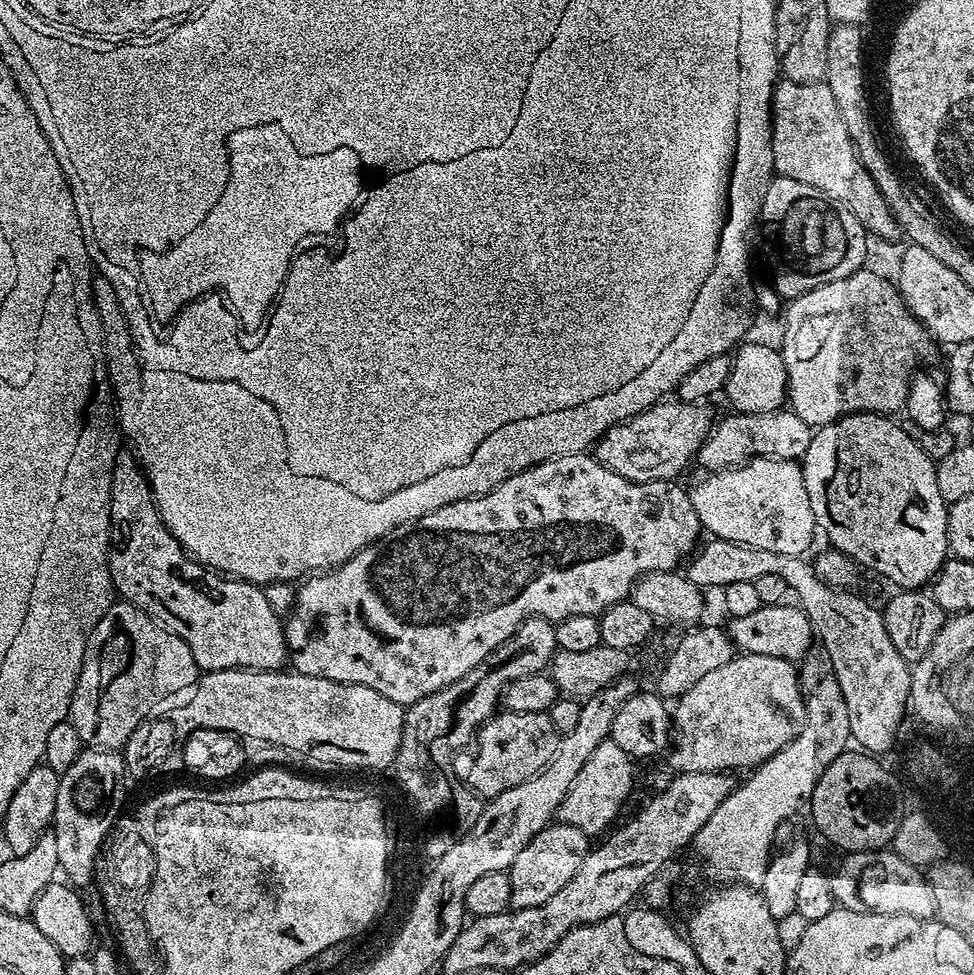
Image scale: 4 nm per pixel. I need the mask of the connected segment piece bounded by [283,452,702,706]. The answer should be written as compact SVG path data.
M571 452L568 456L555 456L553 460L543 460L541 464L535 464L508 476L501 484L491 488L485 496L471 496L468 500L450 502L420 517L415 524L401 531L399 535L385 536L383 540L366 545L358 554L354 554L337 568L323 574L309 575L295 589L295 603L291 605L283 621L290 664L295 671L314 678L330 678L343 684L370 686L370 690L378 690L382 698L390 698L390 702L407 706L470 674L470 670L479 666L491 652L502 646L502 642L506 642L506 638L514 634L514 630L518 630L522 621L529 620L532 616L541 616L542 619L553 622L571 616L599 617L600 613L610 606L629 599L632 587L641 576L651 572L670 572L679 569L696 551L701 540L700 519L698 514L694 514L689 489L683 488L680 482L671 480L630 482L622 478L622 474L614 474L614 470L598 463L595 455Z

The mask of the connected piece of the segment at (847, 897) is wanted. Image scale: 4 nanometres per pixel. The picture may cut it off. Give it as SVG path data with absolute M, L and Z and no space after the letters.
M874 848L871 852L849 852L839 858L836 869L828 872L830 890L839 907L874 914L906 914L919 920L936 916L934 894L927 875L897 852Z

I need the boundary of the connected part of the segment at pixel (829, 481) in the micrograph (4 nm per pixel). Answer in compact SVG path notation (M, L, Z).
M856 412L853 416L844 416L832 424L819 425L812 433L812 441L802 458L804 470L804 481L806 482L806 494L810 494L810 510L814 510L817 529L829 540L831 547L835 551L841 552L843 556L848 556L861 569L869 568L872 572L877 572L884 580L889 580L900 590L920 590L931 585L939 574L944 561L949 559L948 551L948 509L949 505L942 498L938 490L936 481L936 465L933 457L928 457L920 449L920 444L911 436L913 433L907 427L899 428L895 424L895 419L879 412Z

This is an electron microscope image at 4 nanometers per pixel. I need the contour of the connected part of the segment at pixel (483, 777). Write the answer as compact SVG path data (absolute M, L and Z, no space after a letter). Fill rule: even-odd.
M500 710L476 732L471 751L461 751L455 757L455 775L463 780L477 796L491 798L502 794L502 790L510 786L518 786L530 777L538 775L554 758L557 743L558 734L547 712L518 714Z

